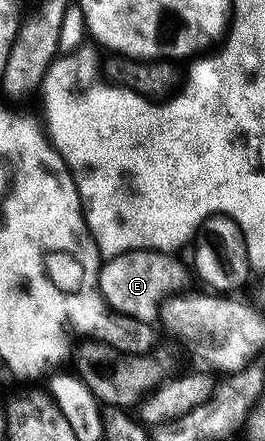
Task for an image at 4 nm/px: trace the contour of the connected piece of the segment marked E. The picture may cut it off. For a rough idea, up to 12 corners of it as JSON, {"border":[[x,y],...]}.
{"border":[[150,249],[109,257],[98,289],[122,316],[150,322],[192,272]]}

